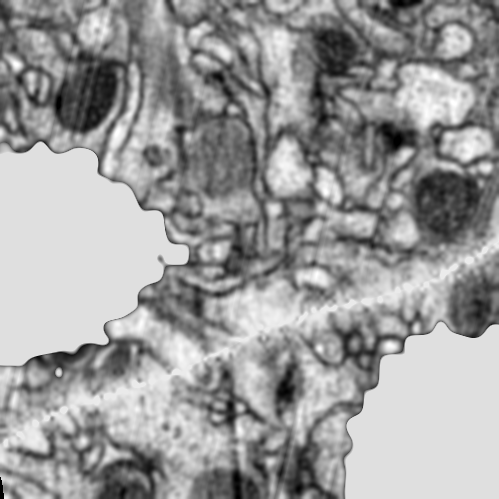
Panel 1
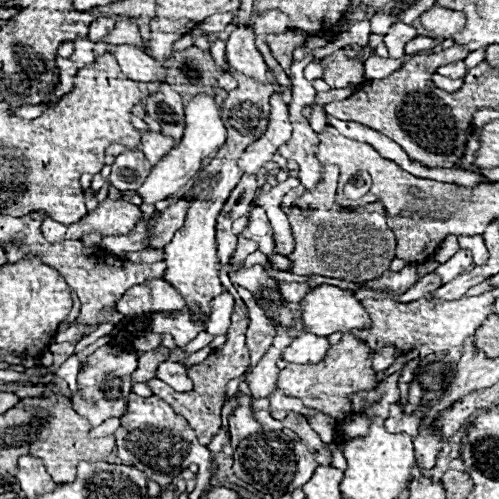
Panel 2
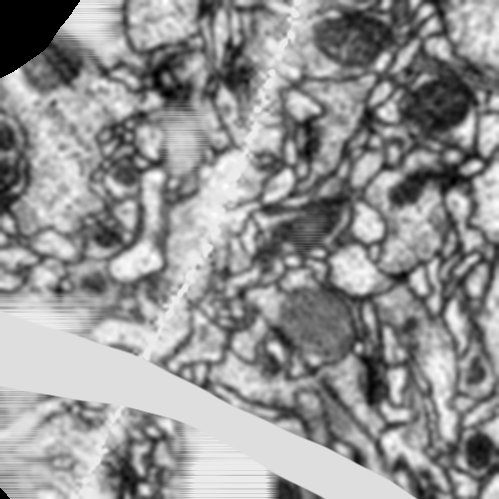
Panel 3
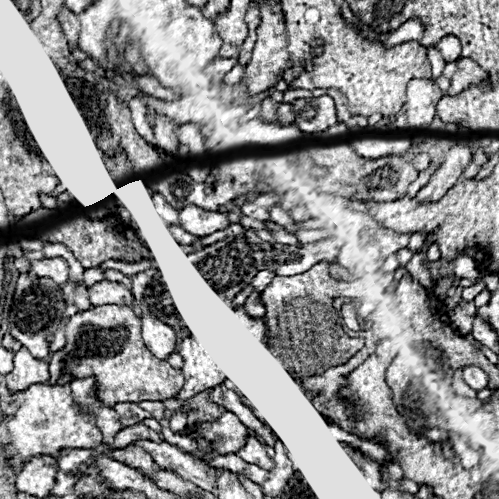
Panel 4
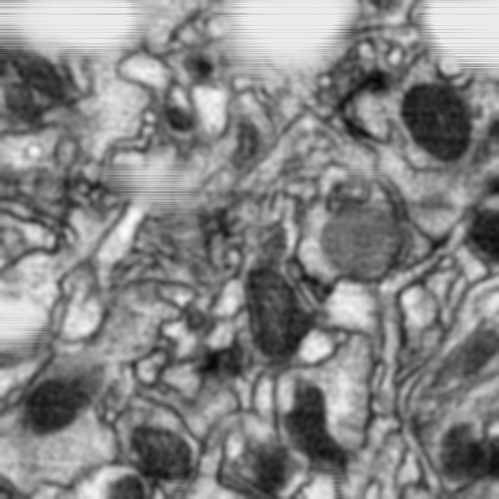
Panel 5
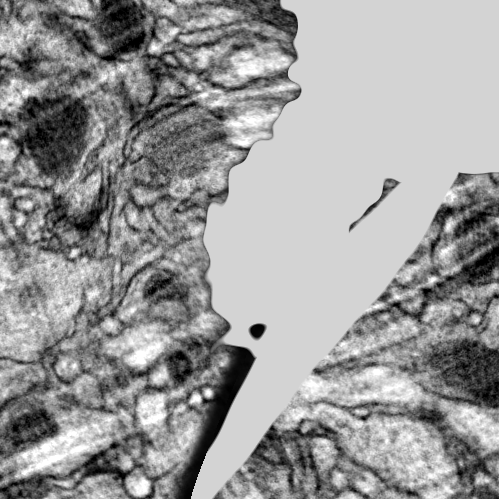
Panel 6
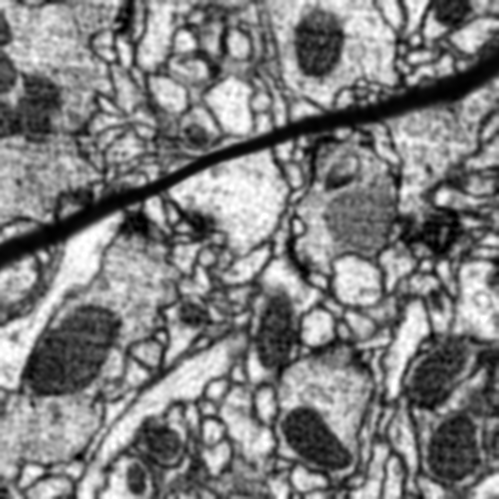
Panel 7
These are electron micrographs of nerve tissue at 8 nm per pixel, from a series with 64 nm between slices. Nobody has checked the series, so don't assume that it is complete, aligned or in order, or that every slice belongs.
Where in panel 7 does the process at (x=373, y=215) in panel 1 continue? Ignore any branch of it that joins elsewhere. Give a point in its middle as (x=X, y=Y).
(x=265, y=402)

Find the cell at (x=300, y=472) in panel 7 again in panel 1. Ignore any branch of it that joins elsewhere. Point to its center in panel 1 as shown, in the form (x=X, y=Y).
(x=466, y=143)

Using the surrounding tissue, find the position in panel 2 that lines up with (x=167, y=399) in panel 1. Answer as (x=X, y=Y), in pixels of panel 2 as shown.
(x=108, y=134)

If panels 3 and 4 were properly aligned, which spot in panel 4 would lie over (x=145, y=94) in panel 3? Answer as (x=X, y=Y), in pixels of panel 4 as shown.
(x=242, y=82)

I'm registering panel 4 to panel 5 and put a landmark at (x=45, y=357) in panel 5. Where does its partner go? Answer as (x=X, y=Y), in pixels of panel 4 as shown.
(x=129, y=88)

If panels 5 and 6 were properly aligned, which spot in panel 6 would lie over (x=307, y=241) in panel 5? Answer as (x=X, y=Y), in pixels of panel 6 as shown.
(x=206, y=187)

